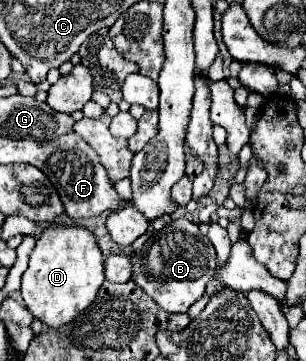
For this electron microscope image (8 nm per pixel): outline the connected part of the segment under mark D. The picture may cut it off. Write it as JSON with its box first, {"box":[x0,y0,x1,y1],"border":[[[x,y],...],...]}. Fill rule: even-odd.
{"box":[21,224,103,328],"border":[[[51,224],[37,240],[29,256],[29,268],[21,280],[21,294],[35,320],[59,328],[77,318],[95,298],[103,284],[103,254],[95,236],[81,226]]]}

